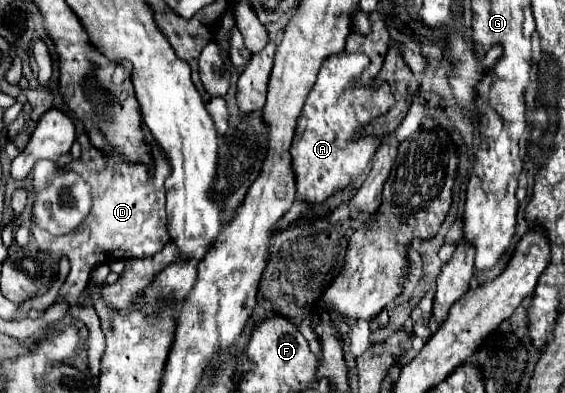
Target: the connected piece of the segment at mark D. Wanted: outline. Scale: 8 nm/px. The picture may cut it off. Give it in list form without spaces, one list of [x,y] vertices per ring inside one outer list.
[[[143,124],[145,142],[151,146],[153,154],[153,174],[145,164],[133,164],[123,158],[109,158],[99,148],[91,146],[85,132],[77,138],[81,144],[81,158],[67,164],[65,170],[79,172],[83,180],[87,180],[91,194],[93,194],[93,208],[91,216],[83,222],[83,228],[79,232],[71,232],[67,236],[51,236],[47,232],[39,232],[37,224],[31,220],[33,238],[39,244],[39,250],[49,254],[53,260],[53,266],[58,268],[61,257],[67,256],[71,270],[59,288],[59,294],[55,302],[67,302],[69,310],[73,304],[77,304],[79,296],[87,288],[89,276],[95,270],[95,264],[109,264],[113,260],[131,260],[131,258],[151,258],[155,252],[161,252],[163,246],[169,242],[167,236],[167,216],[163,212],[165,204],[165,178],[171,168],[167,168],[167,160],[163,160],[163,152],[159,152],[159,146],[155,144],[155,138],[151,132],[147,132],[147,126]]]

